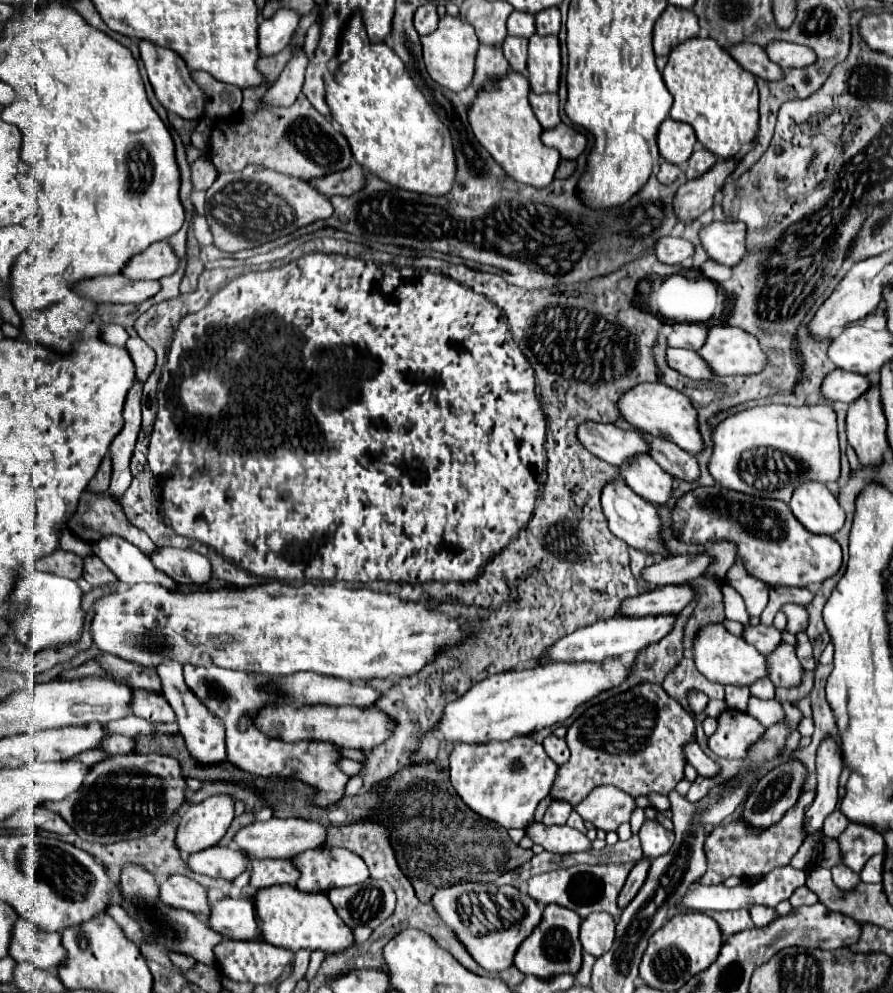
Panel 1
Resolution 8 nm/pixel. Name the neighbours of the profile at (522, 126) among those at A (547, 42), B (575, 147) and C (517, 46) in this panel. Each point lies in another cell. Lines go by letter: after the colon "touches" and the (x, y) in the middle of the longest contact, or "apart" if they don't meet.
A: touches (528, 82)
B: touches (549, 146)
C: touches (517, 72)

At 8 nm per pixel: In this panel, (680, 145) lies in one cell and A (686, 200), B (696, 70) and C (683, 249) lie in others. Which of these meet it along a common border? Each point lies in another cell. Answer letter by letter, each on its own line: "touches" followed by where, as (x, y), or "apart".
A: apart
B: touches (688, 124)
C: apart

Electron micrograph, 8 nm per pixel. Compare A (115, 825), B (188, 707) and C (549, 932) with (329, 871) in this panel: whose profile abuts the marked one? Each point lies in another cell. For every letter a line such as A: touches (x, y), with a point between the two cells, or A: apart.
A: apart
B: apart
C: apart

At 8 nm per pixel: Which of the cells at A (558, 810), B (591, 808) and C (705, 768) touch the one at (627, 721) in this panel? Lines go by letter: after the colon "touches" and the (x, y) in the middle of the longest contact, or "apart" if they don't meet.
A: touches (565, 800)
B: touches (604, 785)
C: touches (683, 749)

